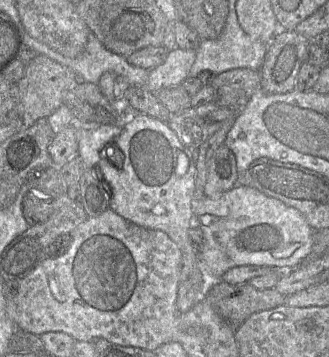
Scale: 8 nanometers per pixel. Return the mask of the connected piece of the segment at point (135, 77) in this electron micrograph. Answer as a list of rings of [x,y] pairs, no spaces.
[[[90,31],[84,52],[68,67],[78,81],[98,84],[105,72],[114,72],[124,77],[133,87],[146,87],[149,71],[131,65],[126,57],[113,53]]]

